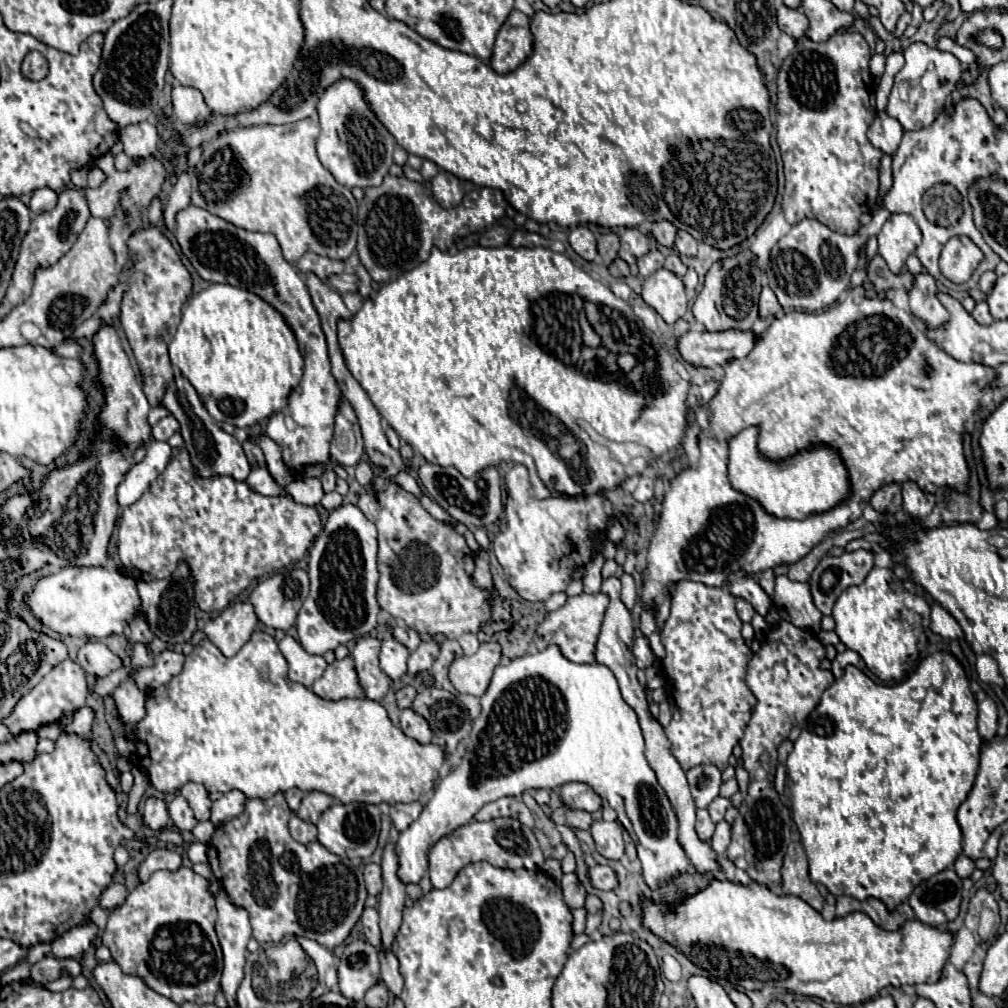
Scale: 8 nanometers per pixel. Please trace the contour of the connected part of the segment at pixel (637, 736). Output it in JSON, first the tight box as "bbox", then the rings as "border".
{"bbox":[395,646,689,888],"border":[[[551,646],[543,652],[515,658],[507,666],[497,666],[487,692],[481,696],[481,706],[481,714],[473,720],[471,742],[463,762],[451,768],[451,772],[437,784],[421,816],[399,834],[395,854],[399,858],[397,876],[403,884],[419,884],[429,870],[431,846],[455,828],[471,822],[475,812],[487,802],[495,802],[503,796],[519,796],[531,788],[559,788],[567,782],[585,782],[597,792],[605,792],[619,822],[637,844],[637,854],[649,888],[657,888],[665,884],[669,876],[689,868],[689,858],[679,844],[677,814],[657,782],[655,770],[645,758],[645,740],[637,716],[621,698],[619,684],[607,666],[569,662],[561,656],[559,648]]]}

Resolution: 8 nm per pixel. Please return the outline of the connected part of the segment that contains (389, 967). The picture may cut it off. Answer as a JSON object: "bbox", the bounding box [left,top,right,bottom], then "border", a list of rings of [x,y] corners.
{"bbox":[379,952,403,996],"border":[[[385,952],[385,954],[379,954],[381,958],[381,978],[385,980],[387,988],[391,990],[393,996],[401,996],[401,990],[403,990],[403,976],[399,972],[399,962],[395,958],[393,952]]]}

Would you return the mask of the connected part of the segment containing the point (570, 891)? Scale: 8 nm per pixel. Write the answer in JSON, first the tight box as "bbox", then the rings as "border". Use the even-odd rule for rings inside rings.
{"bbox":[561,874,587,910],"border":[[[565,874],[565,876],[563,876],[563,880],[561,880],[561,890],[563,890],[565,904],[567,904],[571,910],[583,906],[587,892],[585,892],[583,884],[577,880],[575,874]]]}

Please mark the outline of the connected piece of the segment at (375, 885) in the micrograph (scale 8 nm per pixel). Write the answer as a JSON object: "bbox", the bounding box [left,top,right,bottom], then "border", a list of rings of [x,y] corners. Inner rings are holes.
{"bbox":[365,862,383,896],"border":[[[369,862],[365,866],[365,884],[367,884],[367,892],[373,896],[379,896],[379,892],[383,890],[383,878],[381,878],[381,866]]]}

